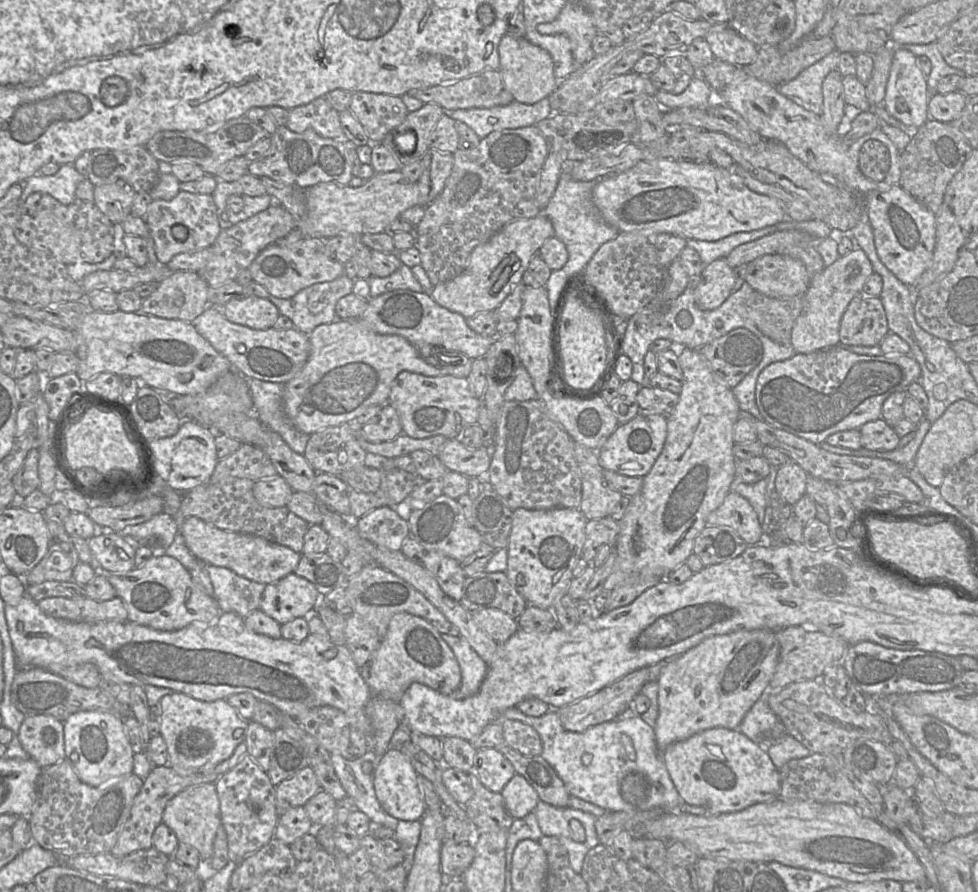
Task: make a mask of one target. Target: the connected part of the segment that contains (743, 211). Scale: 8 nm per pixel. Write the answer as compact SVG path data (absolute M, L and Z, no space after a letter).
M670 159L641 162L626 172L597 181L592 198L604 220L619 232L666 233L684 240L717 241L735 233L760 230L786 219L783 208L775 199L751 191L732 169L719 168L710 162Z

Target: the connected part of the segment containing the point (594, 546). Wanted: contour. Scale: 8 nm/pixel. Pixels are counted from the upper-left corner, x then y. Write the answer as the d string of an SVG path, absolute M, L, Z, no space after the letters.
M610 516L588 520L585 527L582 559L590 564L603 545L615 544L618 533L619 523Z

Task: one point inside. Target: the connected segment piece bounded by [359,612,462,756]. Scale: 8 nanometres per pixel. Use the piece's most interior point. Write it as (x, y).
(412, 651)

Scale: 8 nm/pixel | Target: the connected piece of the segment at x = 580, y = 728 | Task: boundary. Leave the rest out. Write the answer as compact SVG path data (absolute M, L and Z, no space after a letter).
M665 659L655 665L636 670L601 690L589 694L573 703L557 709L558 717L564 729L571 732L584 732L588 728L614 720L620 716L627 716L631 713L630 708L633 699L641 693L642 687L651 681L656 681L662 669L672 659Z

